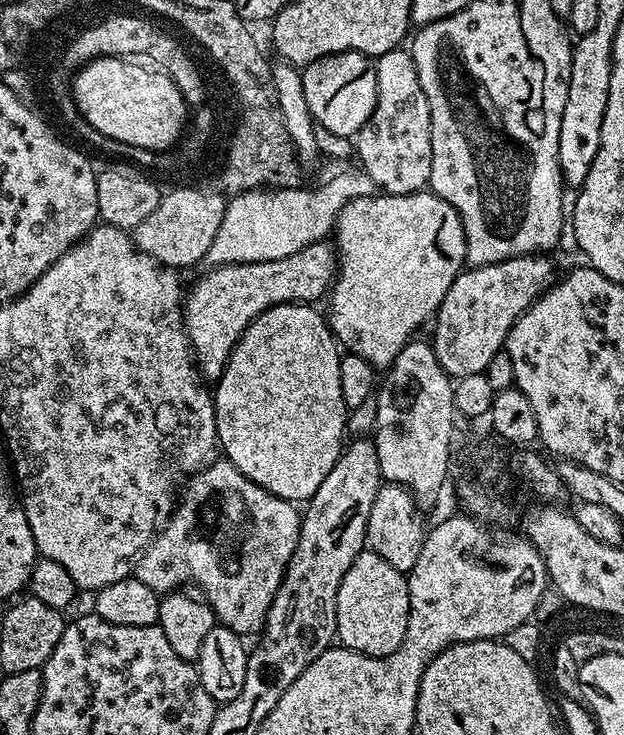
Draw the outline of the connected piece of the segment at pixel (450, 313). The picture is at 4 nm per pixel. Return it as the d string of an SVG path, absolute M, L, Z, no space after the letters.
M525 254L498 264L481 264L469 267L469 272L464 272L455 277L434 313L436 329L430 335L432 352L441 372L450 378L463 378L480 373L487 373L488 366L496 354L505 347L510 318L521 315L541 291L541 284L548 272L545 257L540 254Z

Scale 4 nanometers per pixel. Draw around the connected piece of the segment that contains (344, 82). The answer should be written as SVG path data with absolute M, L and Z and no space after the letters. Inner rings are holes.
M330 52L303 65L300 77L306 106L310 106L310 114L317 125L336 136L355 137L376 105L376 69L373 61L360 52Z

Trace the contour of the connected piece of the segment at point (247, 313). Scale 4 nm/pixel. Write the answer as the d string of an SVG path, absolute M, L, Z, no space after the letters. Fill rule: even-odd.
M325 242L304 248L298 254L289 256L287 260L267 260L261 264L222 264L209 267L205 276L196 280L196 285L187 290L182 300L182 316L190 333L190 347L194 357L195 367L199 373L211 382L219 381L220 375L228 364L234 346L240 341L240 336L266 310L279 304L293 302L313 302L328 287L333 287L334 277L338 272L338 256Z

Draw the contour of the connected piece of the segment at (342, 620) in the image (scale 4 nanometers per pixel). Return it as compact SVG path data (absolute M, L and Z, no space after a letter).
M365 550L346 570L342 586L338 586L336 603L336 634L339 643L351 652L379 658L398 650L408 625L408 581L390 562L376 552Z

